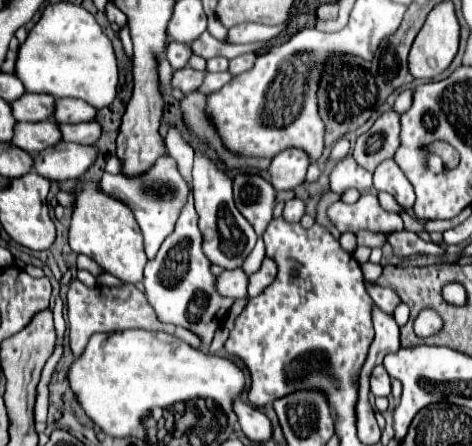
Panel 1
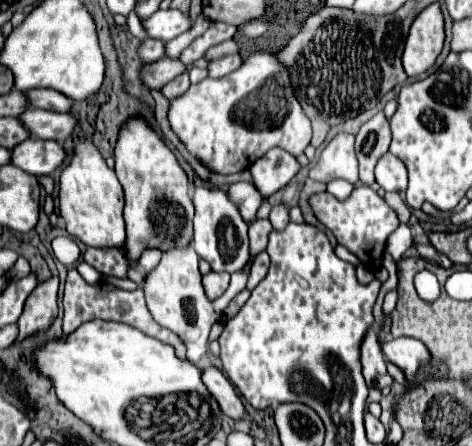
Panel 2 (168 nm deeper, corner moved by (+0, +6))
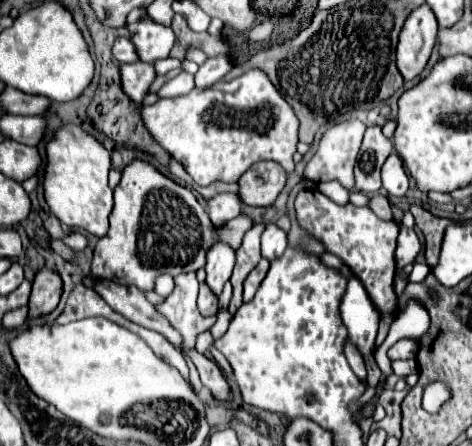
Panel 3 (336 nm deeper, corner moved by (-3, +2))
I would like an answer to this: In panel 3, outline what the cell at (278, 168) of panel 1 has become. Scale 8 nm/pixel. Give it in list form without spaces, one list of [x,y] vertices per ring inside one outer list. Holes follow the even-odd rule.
[[[258,162],[238,180],[238,196],[246,206],[270,206],[286,184],[286,172],[276,162]]]

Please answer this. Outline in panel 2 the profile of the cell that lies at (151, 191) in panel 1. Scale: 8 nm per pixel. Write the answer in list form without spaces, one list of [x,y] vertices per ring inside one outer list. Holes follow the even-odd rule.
[[[147,248],[147,250],[141,254],[139,264],[143,266],[145,272],[149,272],[149,268],[155,268],[155,266],[159,264],[159,260],[161,260],[161,252],[159,252],[157,248]]]

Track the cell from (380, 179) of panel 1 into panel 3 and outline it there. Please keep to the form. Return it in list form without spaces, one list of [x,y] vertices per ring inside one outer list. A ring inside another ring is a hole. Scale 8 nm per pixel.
[[[394,152],[388,156],[388,160],[382,166],[382,186],[390,196],[404,196],[408,192],[410,176],[404,168],[404,162]]]

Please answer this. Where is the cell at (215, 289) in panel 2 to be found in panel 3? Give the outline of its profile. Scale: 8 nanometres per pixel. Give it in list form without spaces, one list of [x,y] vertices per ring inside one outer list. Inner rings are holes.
[[[202,282],[200,294],[198,294],[198,310],[202,316],[214,316],[218,312],[218,298],[212,296],[210,288]]]

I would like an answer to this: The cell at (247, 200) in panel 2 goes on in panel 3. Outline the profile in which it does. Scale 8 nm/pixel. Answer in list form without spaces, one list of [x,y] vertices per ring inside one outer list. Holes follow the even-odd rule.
[[[218,194],[208,200],[208,216],[216,226],[222,226],[228,220],[240,216],[240,210],[242,204],[236,194]]]

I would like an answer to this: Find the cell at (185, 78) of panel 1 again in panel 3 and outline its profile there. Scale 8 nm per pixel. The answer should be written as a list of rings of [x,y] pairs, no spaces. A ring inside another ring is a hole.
[[[144,62],[120,64],[122,90],[136,104],[140,104],[142,98],[148,94],[148,88],[154,78],[156,78],[156,72],[154,72],[152,64],[144,64]]]

